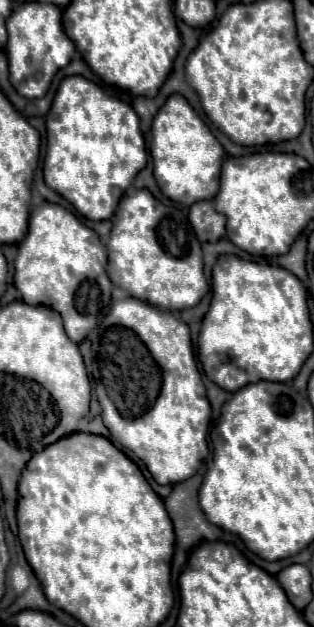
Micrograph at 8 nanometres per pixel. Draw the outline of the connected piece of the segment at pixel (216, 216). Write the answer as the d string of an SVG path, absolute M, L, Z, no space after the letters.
M197 201L189 209L189 221L201 243L217 243L225 235L225 215L217 213L211 201Z

